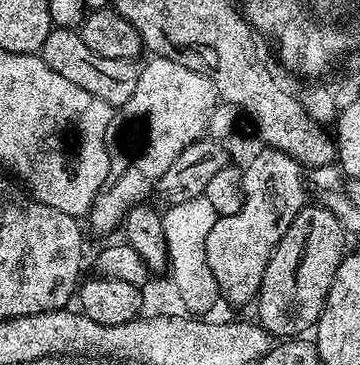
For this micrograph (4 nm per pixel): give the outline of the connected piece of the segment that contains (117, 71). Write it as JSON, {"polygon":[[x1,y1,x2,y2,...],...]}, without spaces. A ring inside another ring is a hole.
{"polygon":[[51,28,40,56,52,71,56,71,56,75,64,75,64,79,76,83,76,87,84,87,84,91,96,95,96,99,104,99,104,103,112,107,128,103,128,99,132,99,132,91,136,91,139,66,134,61,104,59,104,55,96,55,96,51,91,51,74,29]]}

